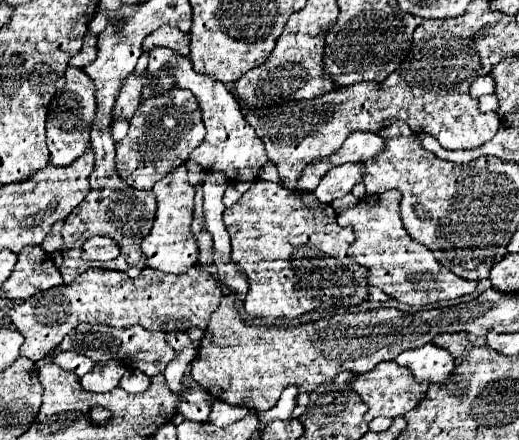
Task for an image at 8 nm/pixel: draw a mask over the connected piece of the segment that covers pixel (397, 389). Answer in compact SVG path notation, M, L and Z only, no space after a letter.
M380 362L372 372L358 374L352 388L360 394L364 404L368 406L368 412L364 416L366 422L372 422L378 416L404 416L408 410L412 410L428 390L428 382L416 382L412 372L408 368L398 366L396 362Z

